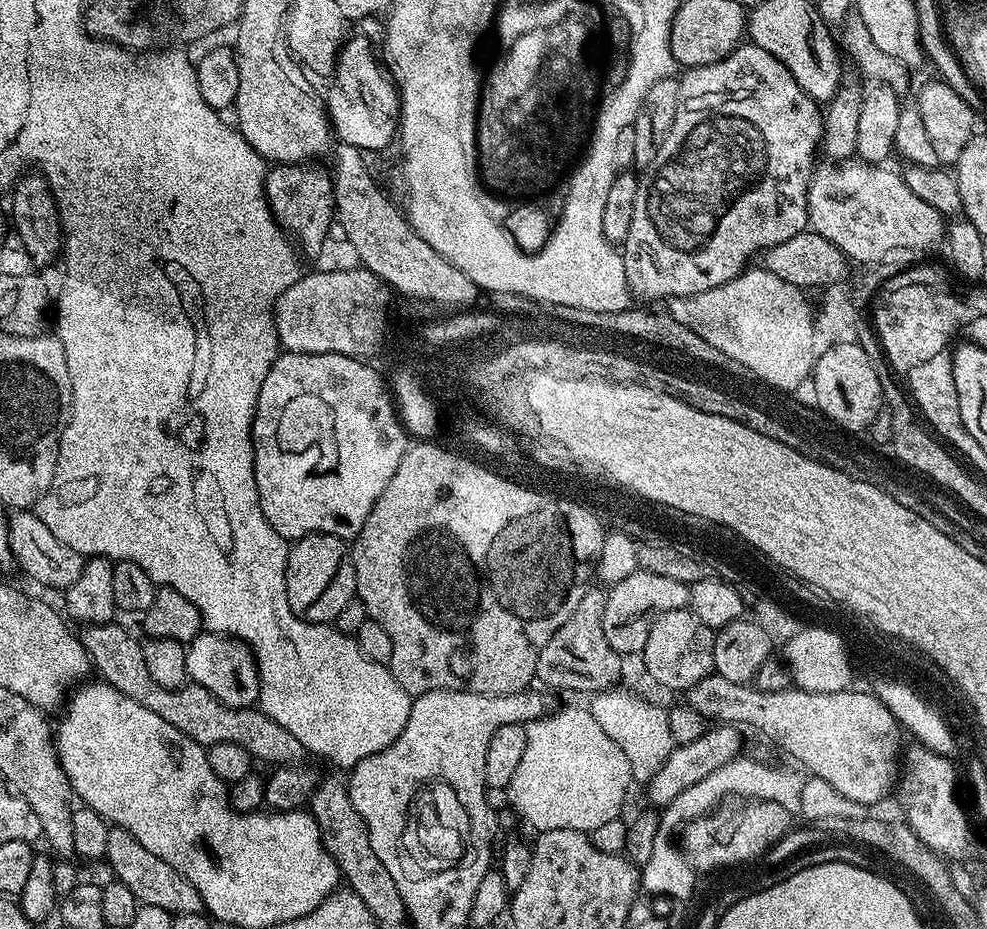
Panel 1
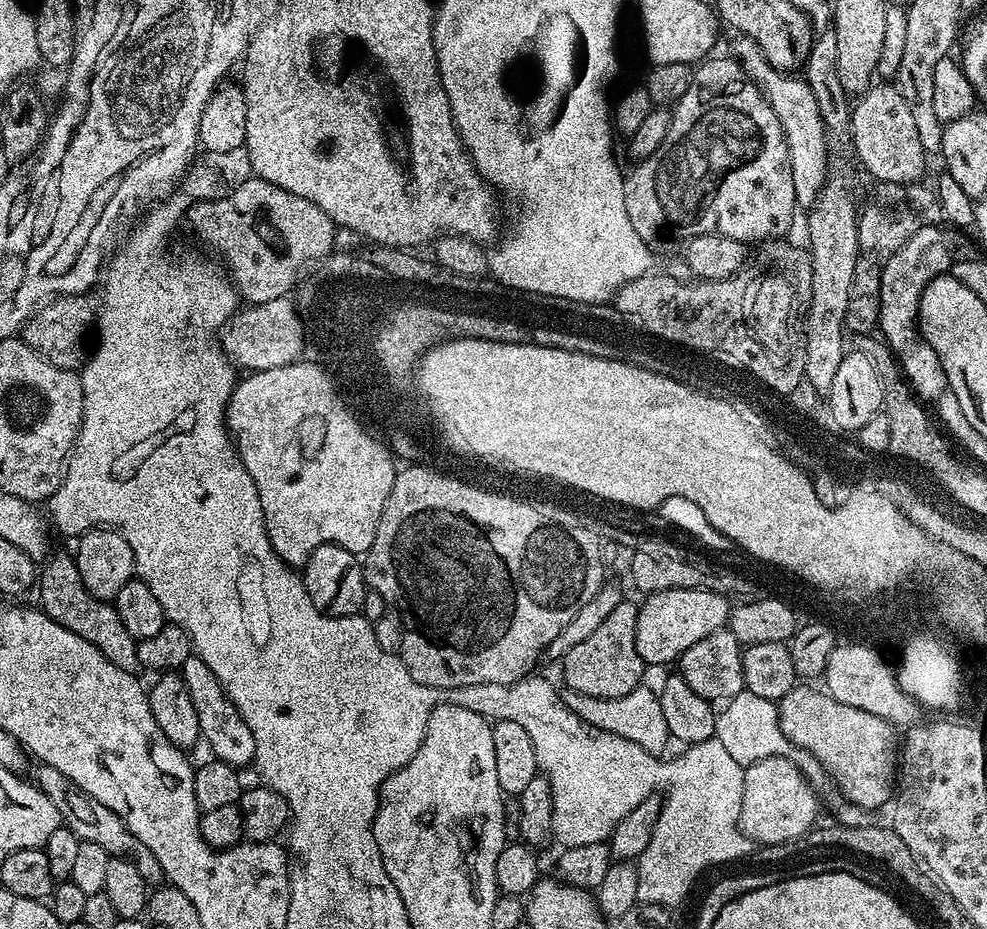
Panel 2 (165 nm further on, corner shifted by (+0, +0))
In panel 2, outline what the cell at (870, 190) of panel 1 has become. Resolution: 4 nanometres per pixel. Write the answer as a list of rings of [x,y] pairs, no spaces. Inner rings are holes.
[[[737,35],[735,39],[731,55],[744,69],[745,77],[760,87],[760,92],[770,102],[774,114],[778,114],[778,122],[782,122],[782,130],[790,154],[790,174],[794,178],[797,205],[804,210],[811,209],[818,194],[824,188],[825,180],[830,175],[830,169],[828,169],[830,140],[824,130],[822,114],[818,112],[818,102],[814,102],[814,94],[810,94],[810,86],[799,75],[779,72],[777,68],[770,66],[758,42],[741,35]]]

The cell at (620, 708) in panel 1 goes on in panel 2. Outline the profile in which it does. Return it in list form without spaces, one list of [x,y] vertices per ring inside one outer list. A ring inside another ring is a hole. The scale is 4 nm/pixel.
[[[647,686],[638,687],[622,698],[594,698],[590,694],[578,694],[569,687],[563,689],[562,695],[566,706],[570,706],[570,710],[574,710],[574,714],[578,714],[587,724],[598,726],[610,734],[618,734],[618,738],[626,738],[634,742],[634,746],[642,746],[642,750],[660,754],[670,744],[659,695]]]

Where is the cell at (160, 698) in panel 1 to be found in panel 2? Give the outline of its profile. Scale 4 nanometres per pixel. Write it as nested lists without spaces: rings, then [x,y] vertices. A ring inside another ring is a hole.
[[[53,553],[45,561],[38,574],[39,588],[39,607],[51,620],[58,622],[58,626],[66,626],[66,630],[74,630],[78,638],[86,638],[86,642],[98,646],[98,650],[106,654],[106,658],[110,658],[110,662],[114,662],[118,670],[126,670],[133,674],[141,671],[136,653],[137,641],[129,637],[115,607],[107,600],[94,598],[94,594],[86,590],[86,582],[82,582],[76,561],[69,553],[68,555]]]

